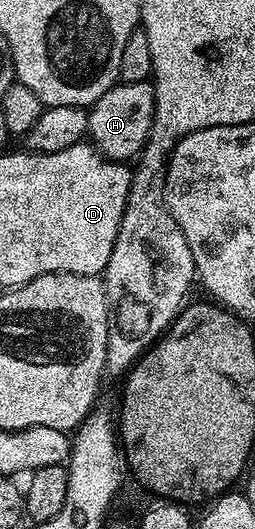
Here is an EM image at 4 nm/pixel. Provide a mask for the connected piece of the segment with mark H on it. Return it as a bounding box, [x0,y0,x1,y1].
[87,80,155,163]

